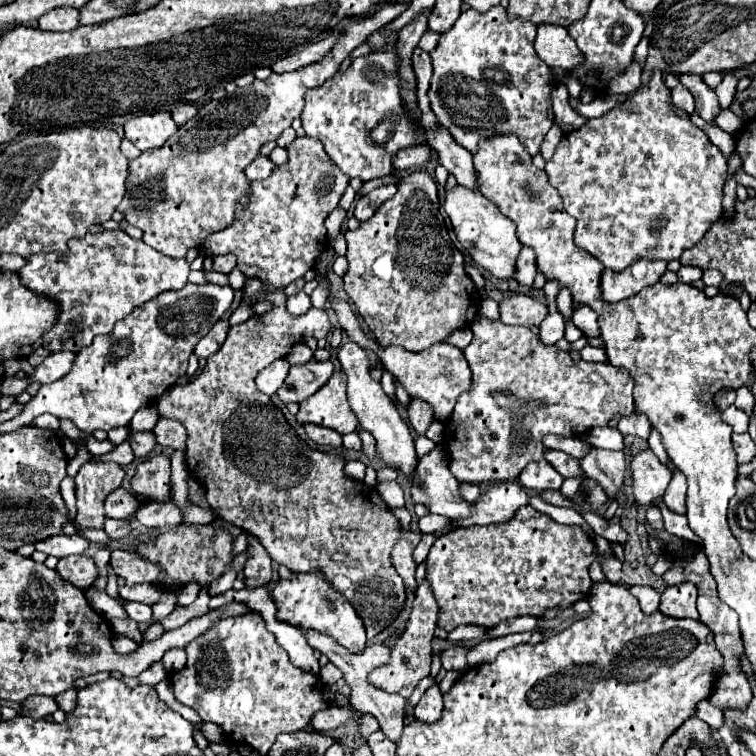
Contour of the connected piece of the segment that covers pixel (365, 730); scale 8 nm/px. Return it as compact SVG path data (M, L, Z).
M364 713L364 715L360 717L358 731L360 731L360 737L362 737L362 739L366 739L368 735L372 735L372 733L378 731L378 729L380 729L380 725L378 725L378 719L376 719L376 717L372 717L372 715L368 715L368 713Z

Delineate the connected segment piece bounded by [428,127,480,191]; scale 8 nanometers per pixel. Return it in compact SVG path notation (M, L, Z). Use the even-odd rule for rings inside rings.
M444 127L440 129L428 129L430 133L430 141L428 145L438 153L438 161L440 165L444 165L462 187L466 189L480 189L478 187L478 173L474 171L474 163L472 163L472 153L462 149L452 137L450 133L446 133Z

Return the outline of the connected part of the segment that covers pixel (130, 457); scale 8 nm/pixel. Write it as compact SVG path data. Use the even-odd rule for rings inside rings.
M128 437L124 443L120 443L114 451L110 451L110 453L106 453L106 455L100 455L98 459L92 457L90 461L116 461L116 463L122 465L122 467L130 465L130 463L134 461L134 453L132 453L132 447L130 447L130 437Z

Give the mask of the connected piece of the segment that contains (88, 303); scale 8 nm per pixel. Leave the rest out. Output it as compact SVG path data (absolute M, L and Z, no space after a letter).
M122 229L102 231L98 235L88 233L78 241L70 241L70 253L66 257L58 257L58 253L40 253L40 255L28 257L28 265L18 271L24 285L28 285L38 293L54 295L62 305L58 325L54 325L54 329L44 337L44 349L48 349L50 353L56 353L56 351L78 353L82 347L90 345L94 337L108 335L116 325L116 321L122 321L136 307L154 299L158 293L166 289L182 289L188 283L188 273L190 273L190 267L186 259L166 257L154 251L150 245L144 245L144 241L132 239Z

